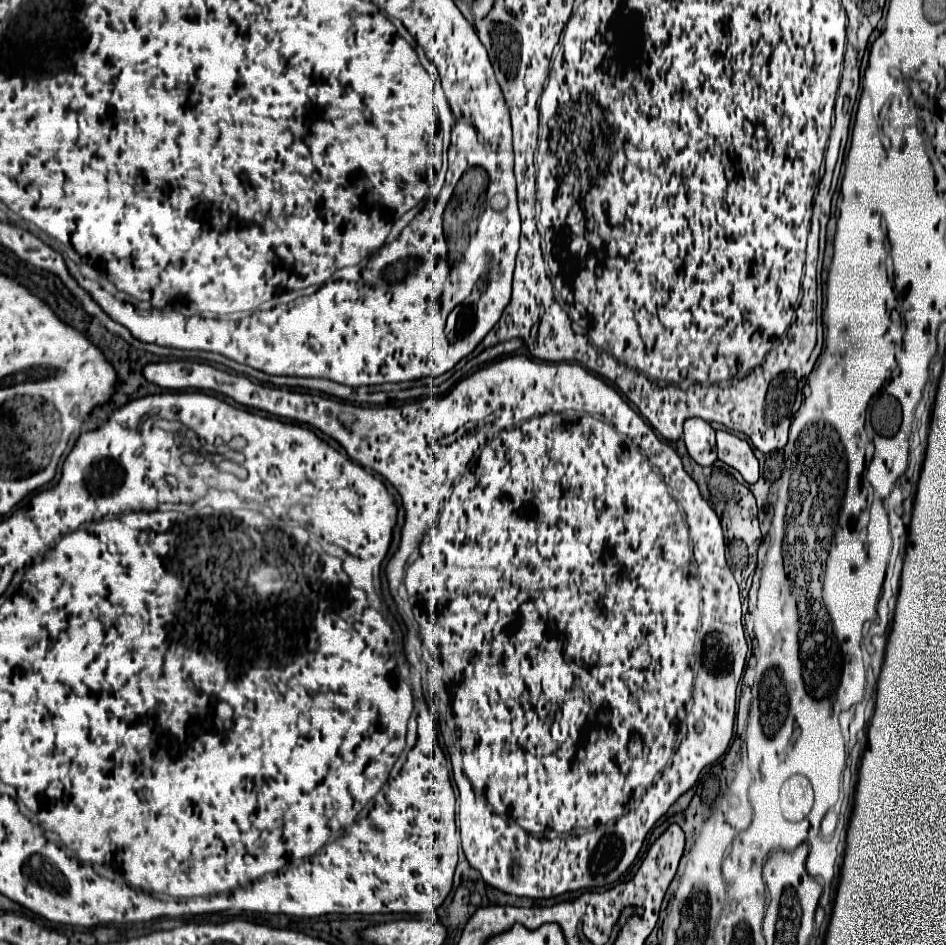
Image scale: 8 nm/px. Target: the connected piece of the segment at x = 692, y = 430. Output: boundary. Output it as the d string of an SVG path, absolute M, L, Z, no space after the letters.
M688 418L684 422L684 442L696 464L712 466L716 462L716 432L706 420Z

